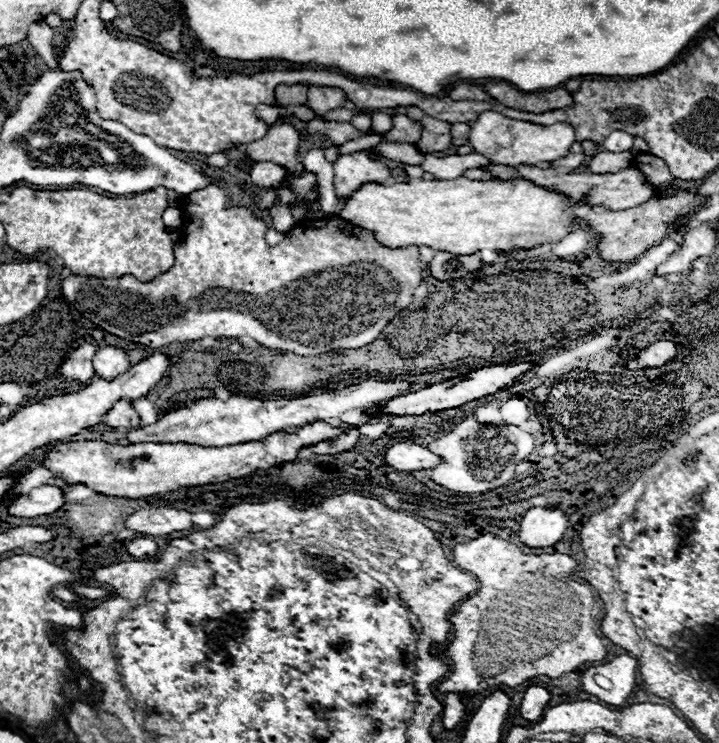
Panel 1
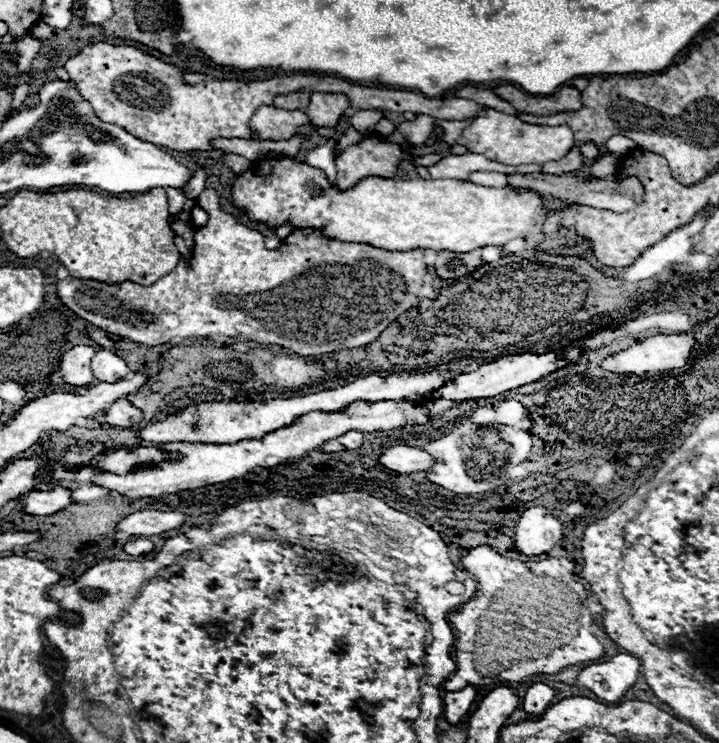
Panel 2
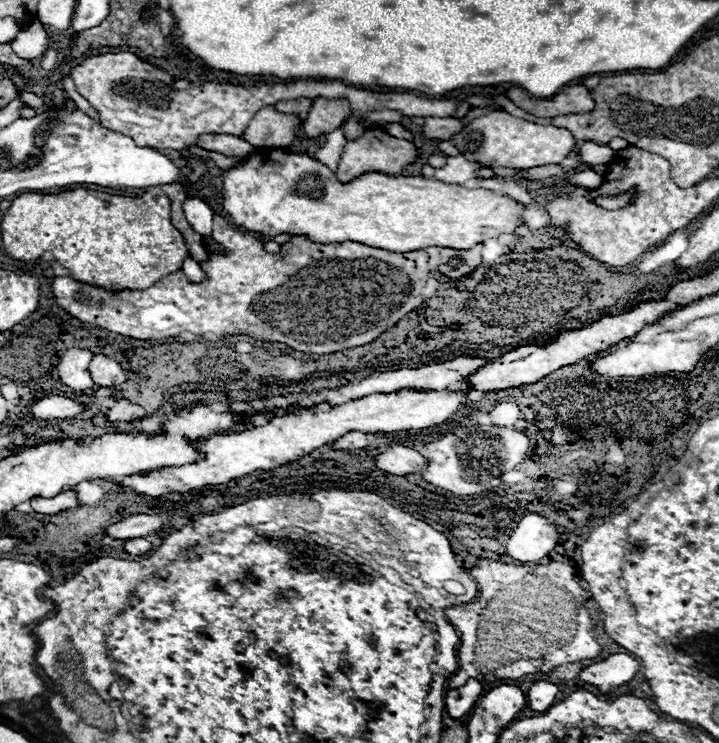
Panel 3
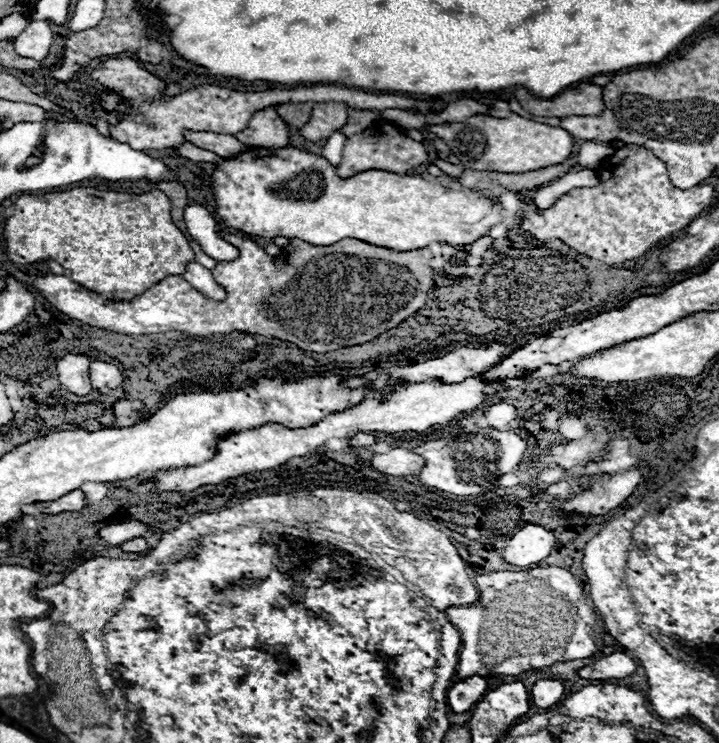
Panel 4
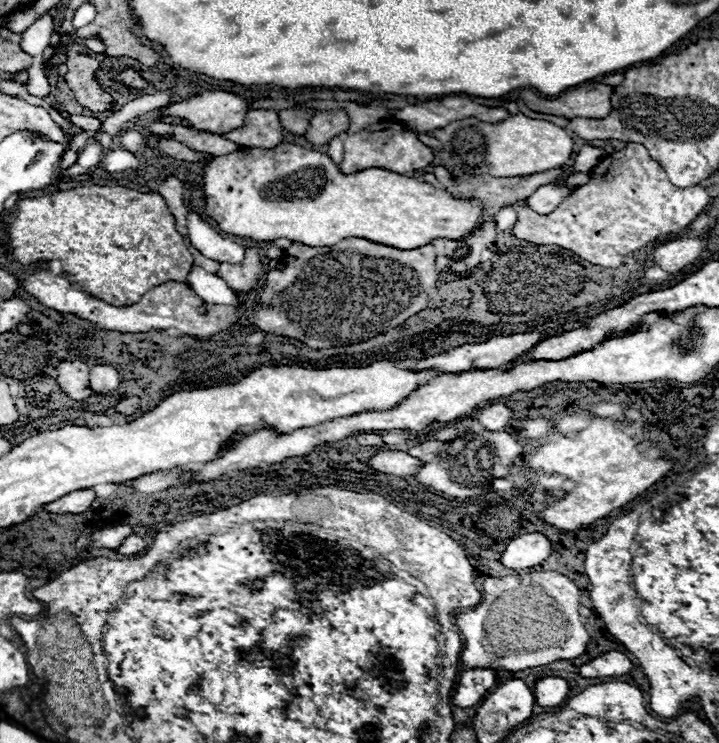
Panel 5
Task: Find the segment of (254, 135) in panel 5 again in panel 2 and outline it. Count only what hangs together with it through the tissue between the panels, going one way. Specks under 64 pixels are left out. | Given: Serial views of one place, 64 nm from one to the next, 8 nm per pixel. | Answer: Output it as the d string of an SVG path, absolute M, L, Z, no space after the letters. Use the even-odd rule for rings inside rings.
M260 106L252 116L252 130L256 130L254 140L290 138L296 132L296 128L304 124L308 124L308 114L304 110Z

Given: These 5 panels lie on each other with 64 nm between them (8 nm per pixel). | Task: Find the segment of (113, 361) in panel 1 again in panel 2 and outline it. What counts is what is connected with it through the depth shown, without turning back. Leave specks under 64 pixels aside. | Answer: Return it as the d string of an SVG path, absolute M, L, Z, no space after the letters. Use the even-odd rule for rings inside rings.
M98 350L92 358L92 374L100 382L116 382L128 374L128 364L114 350Z

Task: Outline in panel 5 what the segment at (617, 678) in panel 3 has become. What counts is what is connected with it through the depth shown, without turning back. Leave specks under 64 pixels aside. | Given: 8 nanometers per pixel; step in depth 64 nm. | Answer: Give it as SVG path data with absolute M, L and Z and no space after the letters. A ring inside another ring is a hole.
M606 652L592 662L580 666L580 676L584 678L604 678L604 676L622 676L628 674L634 664L622 652Z

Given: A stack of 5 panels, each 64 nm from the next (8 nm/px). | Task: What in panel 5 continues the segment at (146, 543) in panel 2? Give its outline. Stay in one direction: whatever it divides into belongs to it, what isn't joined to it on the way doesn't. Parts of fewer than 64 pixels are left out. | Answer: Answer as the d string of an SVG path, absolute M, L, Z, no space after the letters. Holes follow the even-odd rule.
M130 536L126 538L120 546L118 546L118 552L120 554L136 554L136 552L142 552L146 548L146 542L140 538L140 536Z

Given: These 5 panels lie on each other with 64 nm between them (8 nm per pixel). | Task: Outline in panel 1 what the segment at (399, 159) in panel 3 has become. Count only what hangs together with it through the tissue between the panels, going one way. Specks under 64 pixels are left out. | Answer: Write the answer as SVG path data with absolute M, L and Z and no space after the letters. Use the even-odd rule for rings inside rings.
M368 150L340 156L334 162L334 192L340 200L350 198L366 182L386 184L388 180L388 166L384 162L372 160Z

